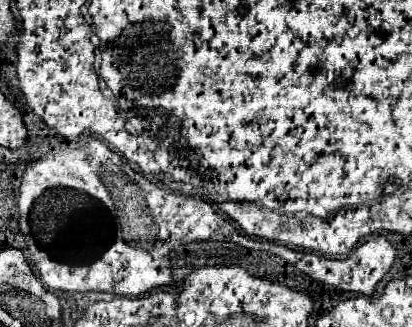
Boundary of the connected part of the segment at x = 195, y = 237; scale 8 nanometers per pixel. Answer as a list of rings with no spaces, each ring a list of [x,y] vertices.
[[[89,137],[87,145],[75,151],[61,151],[55,155],[47,155],[35,163],[27,163],[23,173],[21,193],[19,193],[19,213],[21,213],[21,233],[29,245],[29,257],[35,263],[35,269],[41,281],[51,291],[99,291],[99,293],[115,293],[115,295],[131,295],[137,297],[145,291],[155,287],[173,287],[175,279],[171,273],[171,253],[177,247],[183,247],[193,241],[231,241],[245,249],[259,249],[269,251],[281,257],[283,261],[295,265],[301,273],[311,277],[313,281],[331,285],[341,291],[351,291],[359,295],[373,295],[377,283],[387,275],[395,261],[393,245],[383,237],[375,235],[359,249],[355,249],[347,259],[335,261],[307,253],[307,251],[293,251],[289,247],[271,243],[271,241],[257,241],[245,237],[235,223],[221,217],[213,211],[209,203],[201,197],[185,197],[175,195],[169,189],[161,189],[151,183],[141,173],[133,171],[129,165],[123,165],[123,159],[113,153],[103,141]]]

